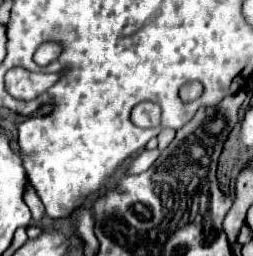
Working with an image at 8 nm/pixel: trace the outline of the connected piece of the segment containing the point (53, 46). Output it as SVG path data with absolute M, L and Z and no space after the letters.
M43 43L43 45L35 51L33 61L35 61L37 65L45 67L45 65L49 65L53 59L57 59L59 53L61 53L61 47L59 47L57 43Z

